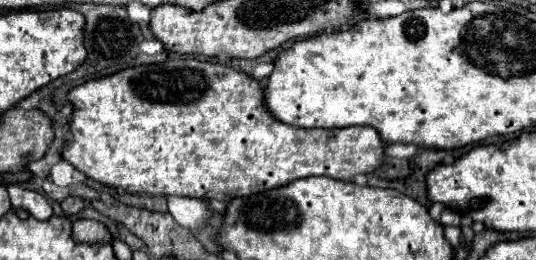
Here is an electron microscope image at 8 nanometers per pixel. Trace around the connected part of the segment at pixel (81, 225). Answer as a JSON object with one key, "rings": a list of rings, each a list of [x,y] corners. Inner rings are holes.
{"rings":[[[92,219],[74,221],[74,239],[82,243],[112,243],[112,233],[104,227],[104,223]]]}

